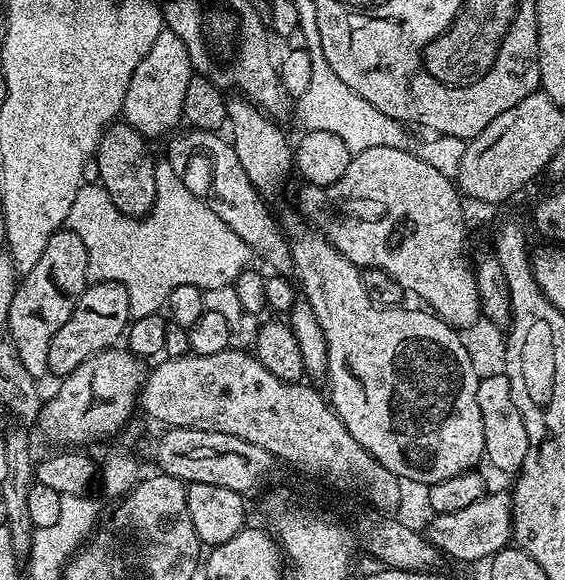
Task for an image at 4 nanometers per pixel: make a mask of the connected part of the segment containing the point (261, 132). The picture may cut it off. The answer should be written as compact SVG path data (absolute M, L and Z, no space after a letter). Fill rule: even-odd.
M242 97L228 98L226 104L227 123L231 127L229 139L235 145L235 152L249 181L253 181L253 185L261 193L268 193L274 187L281 186L283 178L293 171L293 143L287 140L286 133L279 128L282 126L260 107L248 103Z

